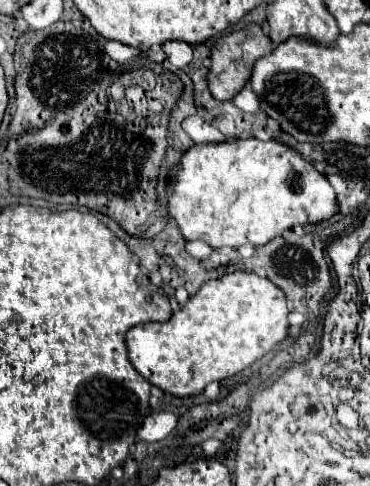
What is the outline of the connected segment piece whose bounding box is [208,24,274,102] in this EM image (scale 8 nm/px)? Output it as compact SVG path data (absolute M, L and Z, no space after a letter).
M250 24L238 32L220 36L216 40L216 44L212 46L212 54L210 54L212 66L210 66L210 74L208 74L208 84L210 84L212 96L220 102L232 100L242 90L242 86L248 84L248 80L252 76L252 66L256 64L256 60L270 54L272 50L274 50L272 40L266 36L262 26L258 26L258 24Z

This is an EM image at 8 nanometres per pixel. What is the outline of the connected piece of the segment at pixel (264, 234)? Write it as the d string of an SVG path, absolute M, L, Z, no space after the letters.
M238 138L222 144L196 144L182 156L178 170L172 176L168 214L176 220L186 240L202 240L212 248L238 248L244 244L264 246L266 242L272 242L272 238L292 230L296 224L306 226L330 220L338 214L338 200L328 178L292 148L276 140L264 142L258 138Z

